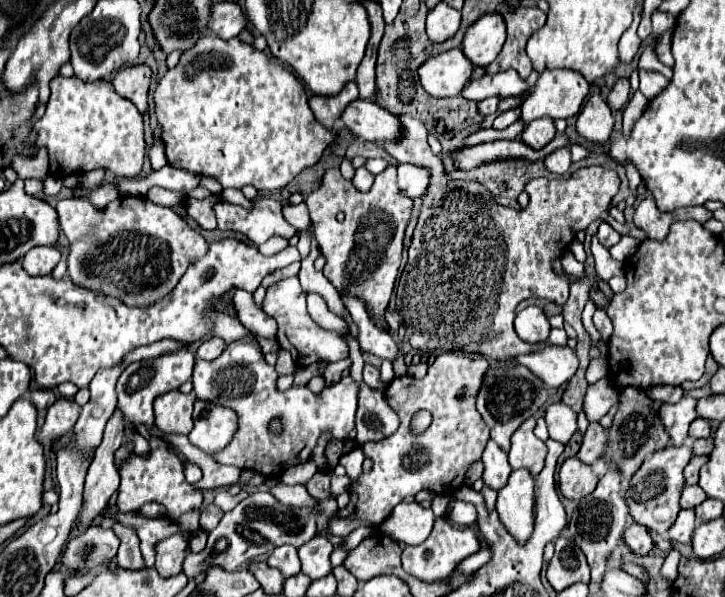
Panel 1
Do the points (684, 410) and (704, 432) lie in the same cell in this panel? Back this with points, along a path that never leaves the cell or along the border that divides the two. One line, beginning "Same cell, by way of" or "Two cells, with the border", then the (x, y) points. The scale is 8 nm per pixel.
Two cells, with the border (689, 440), (688, 432), (690, 424), (692, 424), (692, 422), (699, 417)

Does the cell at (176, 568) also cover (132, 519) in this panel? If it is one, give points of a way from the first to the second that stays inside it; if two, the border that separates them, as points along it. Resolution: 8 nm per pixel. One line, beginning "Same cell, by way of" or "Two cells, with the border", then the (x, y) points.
Two cells, with the border (154, 568), (154, 566), (156, 565), (157, 545), (161, 543), (161, 541), (165, 541), (165, 539), (174, 537), (179, 533), (182, 534)

